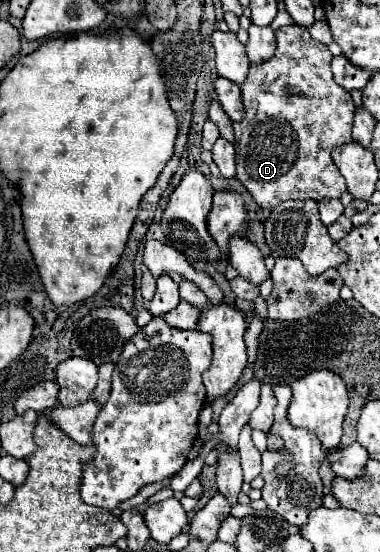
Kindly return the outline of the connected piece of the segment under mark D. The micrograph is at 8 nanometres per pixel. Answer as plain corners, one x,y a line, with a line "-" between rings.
289,25
289,27
281,27
275,31
277,35
277,49
275,55
263,63
263,65
251,65
245,83
241,85
241,97
243,97
243,105
245,105
245,119
239,123
233,123
235,129
235,149
237,149
237,179
245,185
245,189
251,193
251,197
263,207
263,209
275,209
279,203
289,201
289,199
333,199
333,197
341,197
341,193
345,191
345,181
343,175
339,173
339,169
335,169
335,163
331,161
331,151
339,145
345,145
351,141
351,127
353,127
353,115
355,115
355,107
351,101
351,95
341,89
339,85
335,85
333,81
333,73
331,73
331,59
333,55
329,53
329,49
311,39
307,29
299,29
297,25

